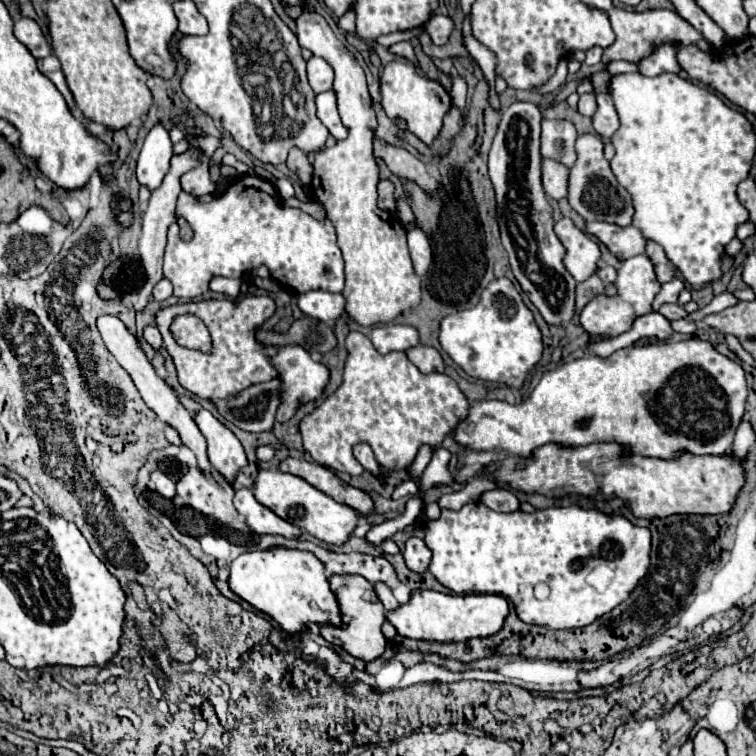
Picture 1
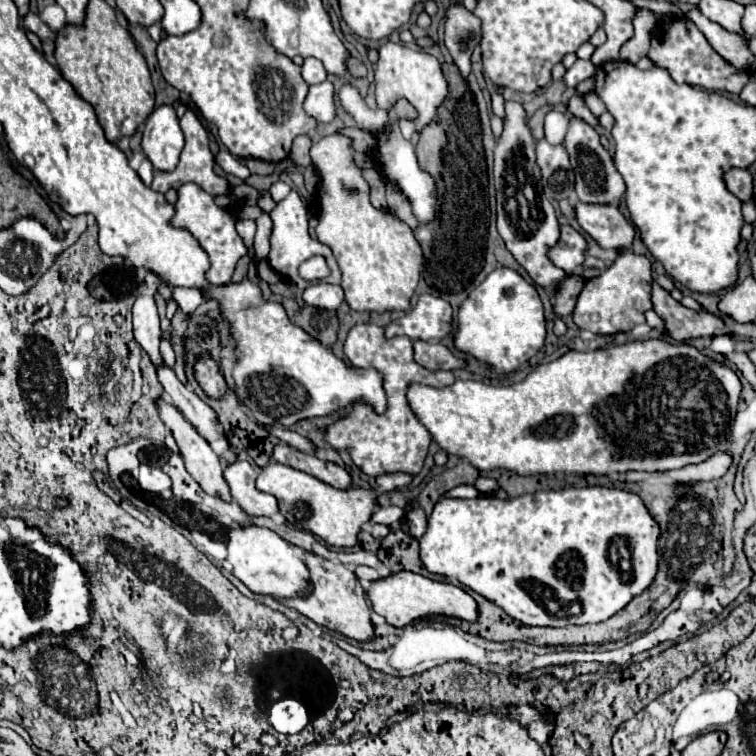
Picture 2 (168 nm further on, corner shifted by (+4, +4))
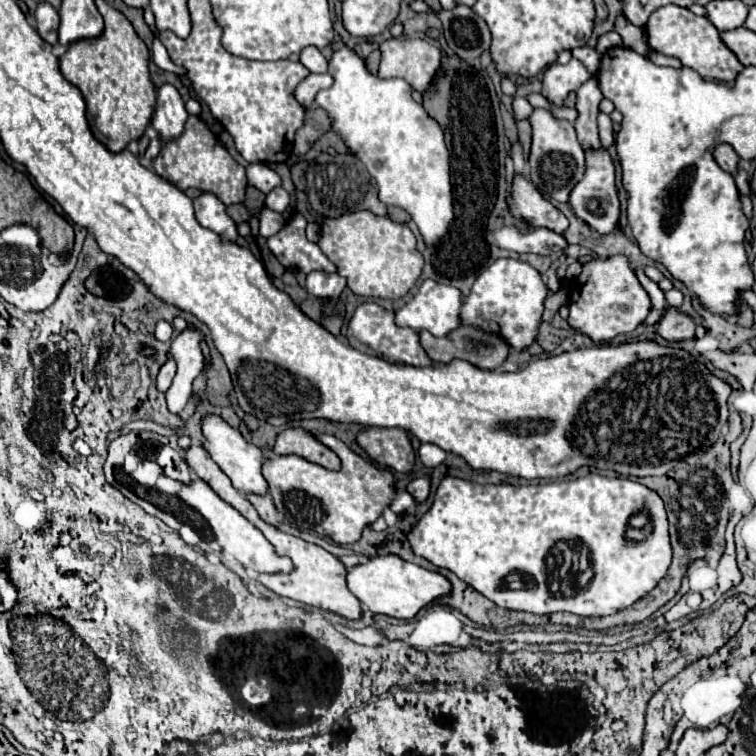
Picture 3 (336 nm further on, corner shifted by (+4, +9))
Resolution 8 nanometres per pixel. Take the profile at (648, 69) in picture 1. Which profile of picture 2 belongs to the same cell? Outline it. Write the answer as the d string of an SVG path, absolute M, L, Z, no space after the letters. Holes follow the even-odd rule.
M671 20L671 22L663 22L663 24L665 24L665 26L661 26L661 28L667 28L667 32L657 32L657 36L653 36L651 48L649 48L649 54L647 54L647 58L649 58L655 66L665 68L665 70L671 74L671 78L673 78L675 82L679 82L679 84L703 86L703 88L725 90L725 92L735 92L735 94L741 92L741 88L743 88L743 86L747 84L747 80L749 80L749 74L743 72L743 70L739 70L739 68L735 68L735 66L731 66L731 64L727 64L727 62L711 48L711 44L705 40L705 36L695 28L695 24L691 24L689 20Z

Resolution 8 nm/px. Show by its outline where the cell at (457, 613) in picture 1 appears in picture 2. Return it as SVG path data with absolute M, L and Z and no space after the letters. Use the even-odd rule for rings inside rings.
M397 572L389 578L371 582L367 590L367 598L371 602L373 612L383 616L391 626L397 626L397 628L407 626L413 620L425 618L425 616L451 616L451 618L465 620L469 624L479 620L477 602L463 588L447 582L435 582L413 572Z

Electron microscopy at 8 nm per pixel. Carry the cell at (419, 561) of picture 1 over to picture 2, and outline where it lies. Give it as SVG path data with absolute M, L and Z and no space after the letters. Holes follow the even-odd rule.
M415 506L415 508L407 514L407 522L409 522L409 536L415 538L415 540L419 540L419 538L425 534L425 530L427 530L425 512L423 512L419 506Z

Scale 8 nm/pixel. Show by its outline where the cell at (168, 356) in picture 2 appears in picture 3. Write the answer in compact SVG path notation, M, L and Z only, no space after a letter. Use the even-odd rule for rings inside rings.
M169 355L169 361L161 367L161 371L157 375L157 391L165 393L171 387L173 377L175 377L175 359Z

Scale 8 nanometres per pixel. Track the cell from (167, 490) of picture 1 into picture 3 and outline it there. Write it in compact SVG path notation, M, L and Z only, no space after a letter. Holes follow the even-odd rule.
M144 460L131 477L141 486L154 488L163 470L155 461Z

